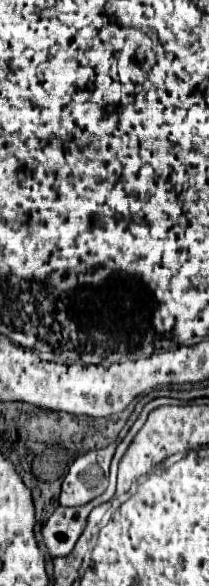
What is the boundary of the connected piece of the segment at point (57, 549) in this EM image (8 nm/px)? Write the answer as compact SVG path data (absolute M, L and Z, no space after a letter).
M159 397L153 399L152 402L148 402L146 406L144 406L144 410L142 410L142 414L140 414L140 418L134 422L134 426L132 426L132 430L128 432L128 436L124 438L124 442L118 446L118 450L116 450L116 456L114 456L114 460L112 460L112 472L110 472L110 486L108 486L108 490L102 494L102 496L98 496L94 502L90 502L90 504L86 504L86 506L78 506L78 508L64 508L64 506L58 506L56 510L54 510L54 514L48 518L48 522L44 524L44 528L42 528L42 536L44 536L44 544L46 544L46 548L48 548L48 552L52 554L52 556L68 556L72 550L74 550L74 546L76 546L76 542L78 542L78 538L80 538L80 534L84 532L84 526L86 526L86 520L88 520L88 514L92 512L92 508L96 508L96 506L100 506L100 504L104 504L104 502L108 502L112 496L114 496L114 492L116 492L116 470L118 470L118 462L120 462L120 458L124 456L124 450L130 446L130 442L132 442L132 438L134 438L134 434L142 428L142 424L146 422L146 416L154 410L154 408L158 408L158 406L162 405L178 405L182 404L182 401L168 398L168 397Z

